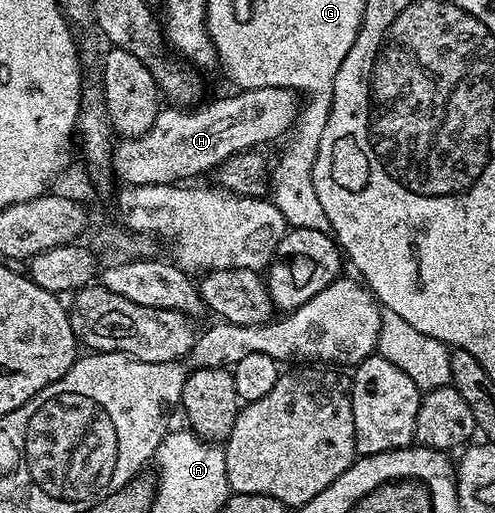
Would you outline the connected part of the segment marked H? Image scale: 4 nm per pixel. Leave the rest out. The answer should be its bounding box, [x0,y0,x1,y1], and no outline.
[113,88,302,186]

